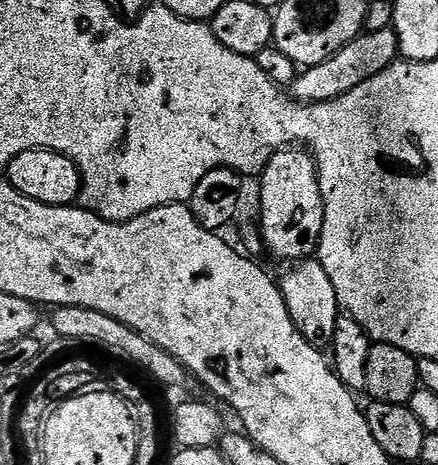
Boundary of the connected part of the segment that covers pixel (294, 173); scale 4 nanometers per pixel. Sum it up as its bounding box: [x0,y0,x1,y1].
[260,147,324,263]

